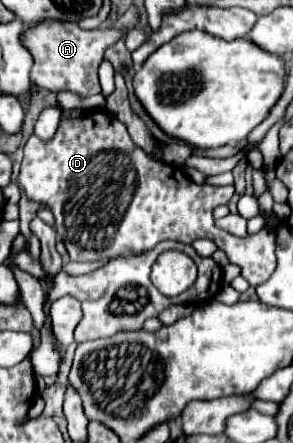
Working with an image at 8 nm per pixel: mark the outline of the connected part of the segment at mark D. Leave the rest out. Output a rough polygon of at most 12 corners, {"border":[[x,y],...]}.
{"border":[[107,110],[25,144],[17,184],[71,260],[209,238],[251,286],[275,232],[151,158]]}

